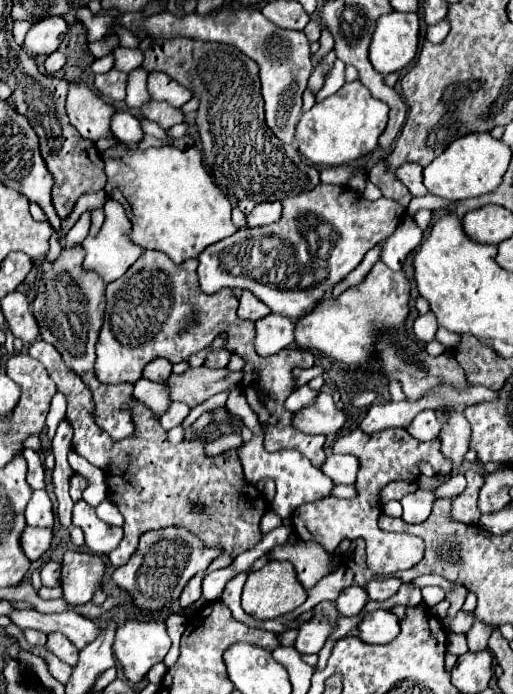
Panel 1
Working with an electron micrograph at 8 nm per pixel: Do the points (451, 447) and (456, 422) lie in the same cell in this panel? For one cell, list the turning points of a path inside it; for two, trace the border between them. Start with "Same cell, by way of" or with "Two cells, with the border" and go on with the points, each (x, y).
Same cell, by way of (454, 435)

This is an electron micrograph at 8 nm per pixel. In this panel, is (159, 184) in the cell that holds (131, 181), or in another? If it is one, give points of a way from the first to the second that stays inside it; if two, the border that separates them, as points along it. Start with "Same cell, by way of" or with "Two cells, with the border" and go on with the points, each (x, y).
Same cell, by way of (145, 179)

